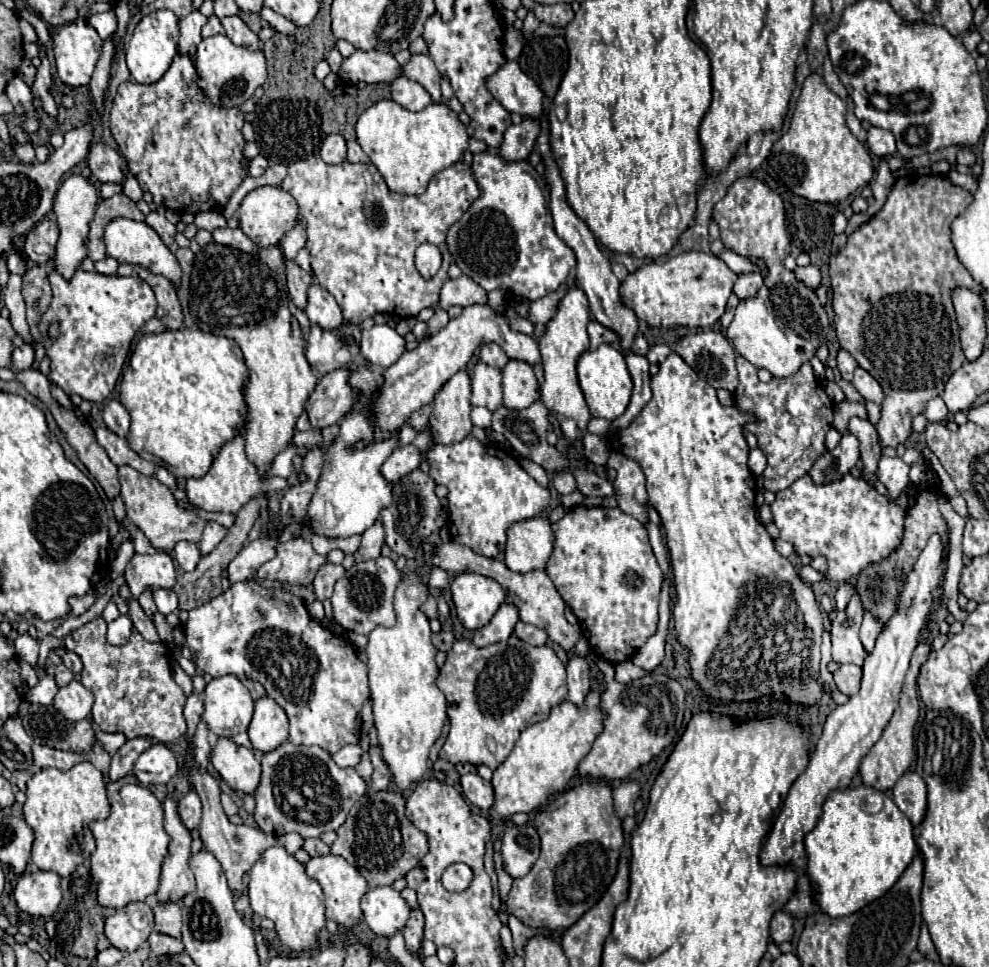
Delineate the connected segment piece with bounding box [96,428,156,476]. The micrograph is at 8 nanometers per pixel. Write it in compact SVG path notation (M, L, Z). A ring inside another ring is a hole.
M96 428L96 440L98 444L106 450L106 454L110 456L110 460L116 464L116 466L132 466L134 470L138 470L140 474L144 476L152 476L156 466L154 462L148 462L144 458L140 458L126 442L126 438L114 434L112 430L108 428Z

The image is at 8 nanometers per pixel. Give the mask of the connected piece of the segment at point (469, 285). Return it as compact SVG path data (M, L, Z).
M464 274L458 280L448 280L440 290L440 306L448 310L450 306L472 306L472 304L486 304L486 290L478 286L472 278Z

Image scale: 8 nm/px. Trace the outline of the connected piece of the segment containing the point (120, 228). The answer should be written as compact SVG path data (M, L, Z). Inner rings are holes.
M126 218L112 220L106 226L104 240L106 240L108 256L116 258L120 264L124 264L124 262L138 264L142 268L148 268L152 274L166 276L174 286L180 284L180 264L178 264L176 256L164 246L164 242L158 238L158 234L146 222L134 222L134 220L126 220Z

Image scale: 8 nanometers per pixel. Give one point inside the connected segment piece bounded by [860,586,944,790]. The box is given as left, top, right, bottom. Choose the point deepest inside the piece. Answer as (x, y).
(891, 756)

